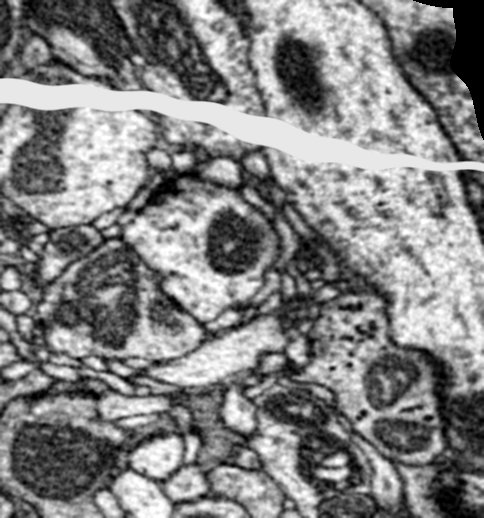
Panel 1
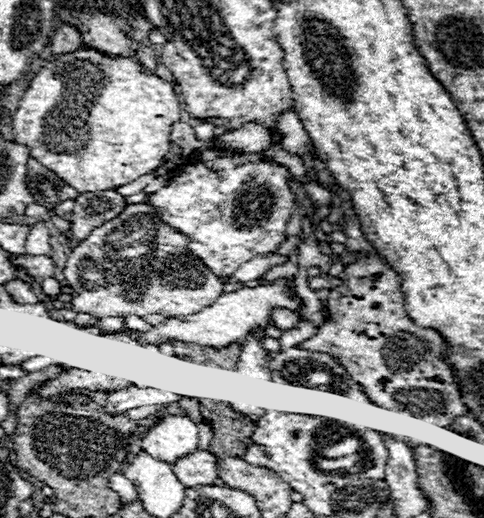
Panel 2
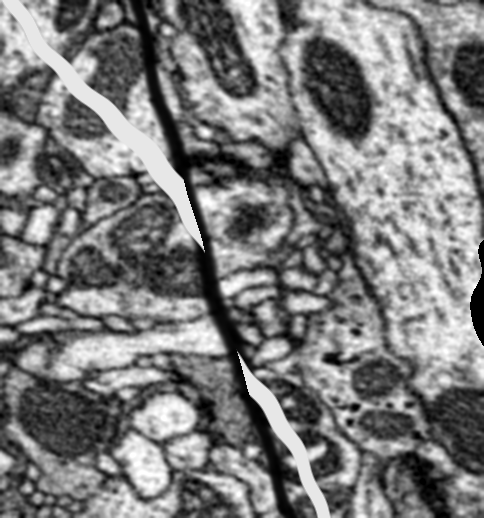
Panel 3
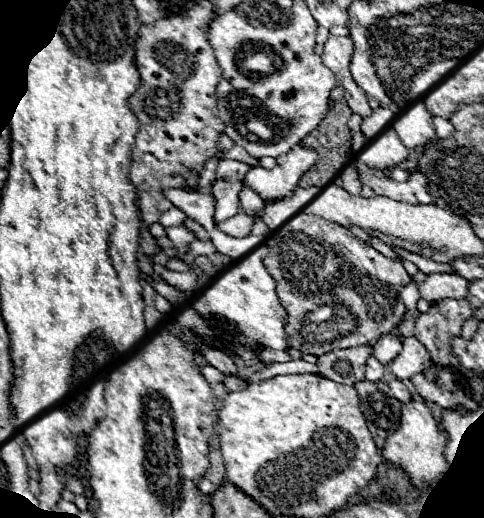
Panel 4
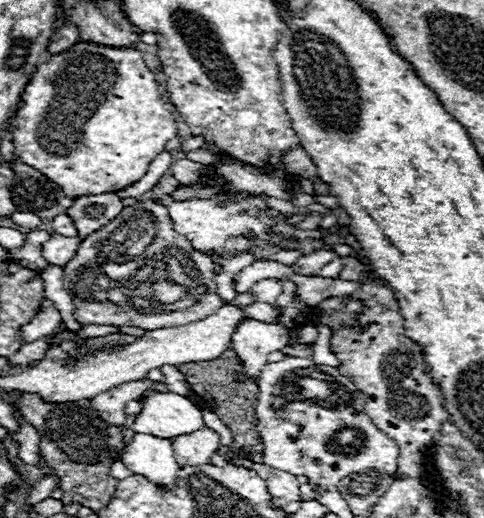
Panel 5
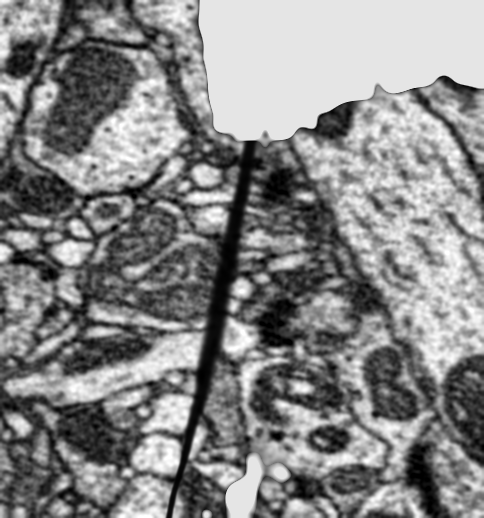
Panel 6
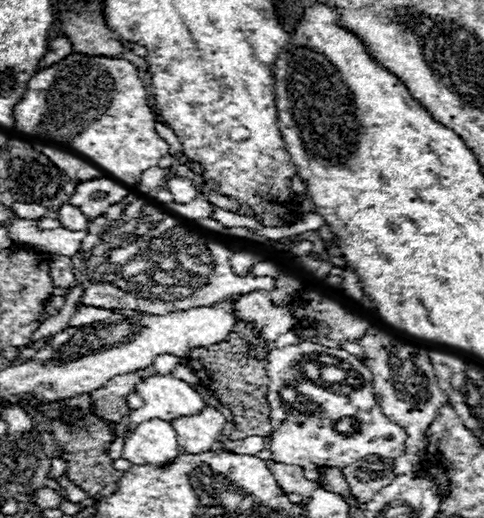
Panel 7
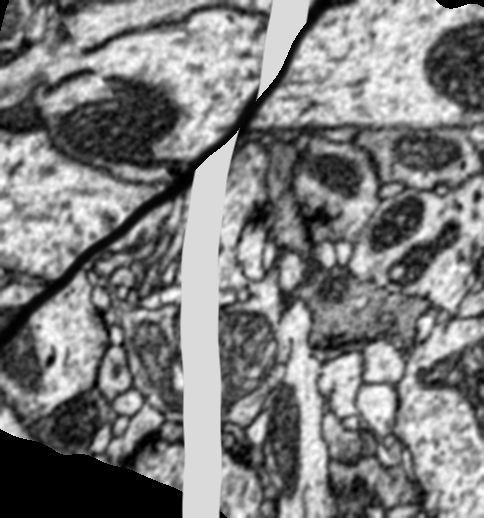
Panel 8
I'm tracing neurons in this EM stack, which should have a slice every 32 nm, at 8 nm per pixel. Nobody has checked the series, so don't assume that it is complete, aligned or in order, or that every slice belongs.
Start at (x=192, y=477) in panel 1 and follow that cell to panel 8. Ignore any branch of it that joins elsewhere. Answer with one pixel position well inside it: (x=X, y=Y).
(x=386, y=363)

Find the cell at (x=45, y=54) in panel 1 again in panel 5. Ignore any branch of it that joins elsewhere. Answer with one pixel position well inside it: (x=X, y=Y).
(x=65, y=38)

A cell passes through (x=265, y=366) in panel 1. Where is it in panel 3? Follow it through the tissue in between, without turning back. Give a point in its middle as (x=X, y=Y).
(x=250, y=334)

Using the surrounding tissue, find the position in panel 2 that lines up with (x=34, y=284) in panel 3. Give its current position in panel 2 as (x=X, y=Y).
(x=47, y=290)

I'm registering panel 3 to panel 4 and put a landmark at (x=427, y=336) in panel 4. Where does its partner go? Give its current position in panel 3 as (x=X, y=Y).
(x=25, y=252)

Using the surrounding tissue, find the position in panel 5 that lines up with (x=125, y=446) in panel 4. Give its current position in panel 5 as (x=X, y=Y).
(x=240, y=32)

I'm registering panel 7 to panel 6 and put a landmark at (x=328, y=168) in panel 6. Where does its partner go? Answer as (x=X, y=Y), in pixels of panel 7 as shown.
(x=335, y=190)

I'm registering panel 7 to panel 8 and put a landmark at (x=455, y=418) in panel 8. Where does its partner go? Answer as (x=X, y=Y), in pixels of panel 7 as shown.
(x=170, y=517)

